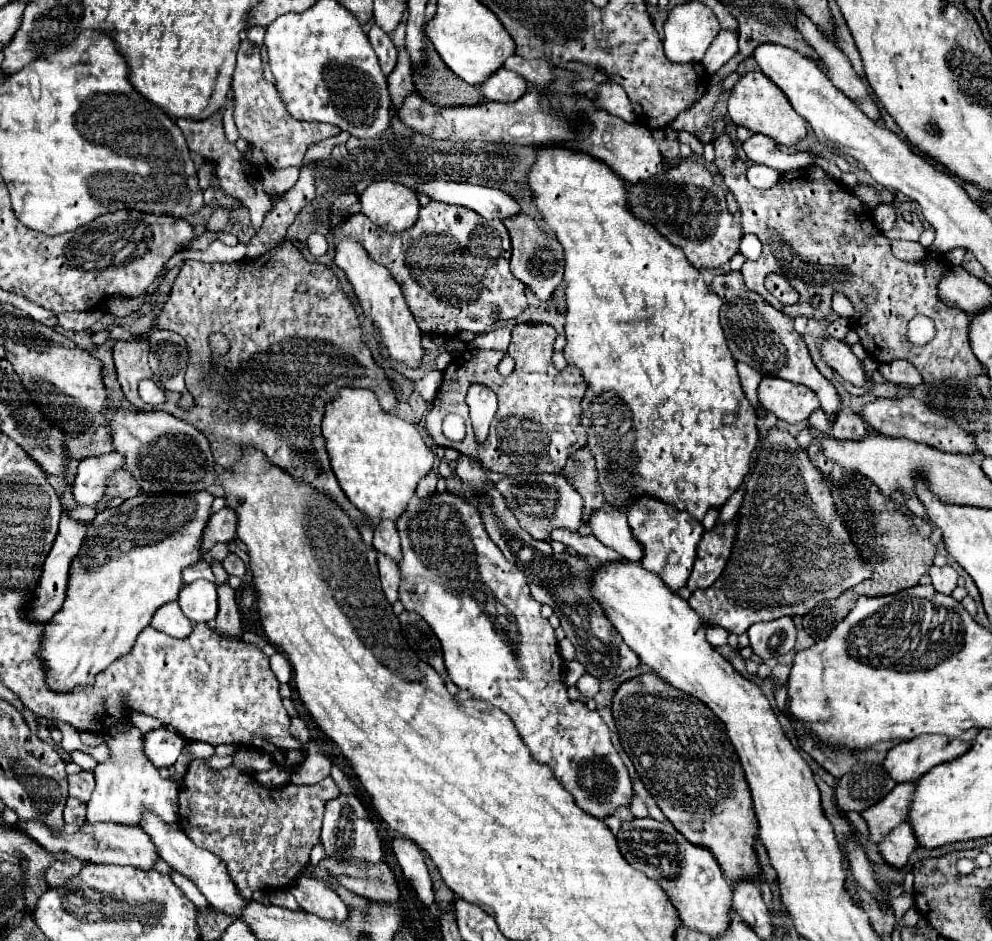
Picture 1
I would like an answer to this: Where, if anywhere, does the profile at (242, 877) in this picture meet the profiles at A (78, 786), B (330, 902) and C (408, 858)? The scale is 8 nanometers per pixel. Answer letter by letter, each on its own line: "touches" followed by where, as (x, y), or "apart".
A: apart
B: touches (295, 878)
C: apart

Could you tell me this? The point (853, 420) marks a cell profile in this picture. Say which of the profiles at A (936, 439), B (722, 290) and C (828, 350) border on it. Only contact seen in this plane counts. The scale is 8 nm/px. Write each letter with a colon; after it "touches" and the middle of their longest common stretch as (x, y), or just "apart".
A: touches (866, 423)
B: touches (836, 415)
C: apart

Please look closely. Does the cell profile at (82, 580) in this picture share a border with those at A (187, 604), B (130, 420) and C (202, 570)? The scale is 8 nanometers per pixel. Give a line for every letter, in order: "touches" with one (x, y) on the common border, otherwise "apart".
A: touches (179, 592)
B: touches (173, 492)
C: touches (188, 567)

